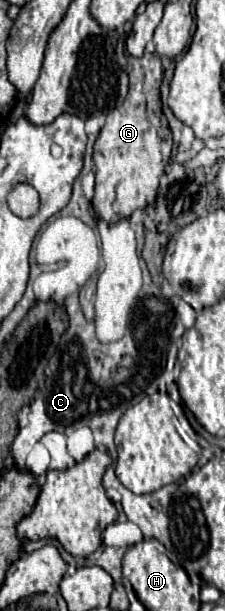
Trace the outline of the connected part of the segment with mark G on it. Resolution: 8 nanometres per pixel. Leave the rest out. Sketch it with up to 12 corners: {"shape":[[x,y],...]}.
{"shape":[[128,57],[130,91],[94,145],[106,223],[156,197],[170,161],[162,63]]}

